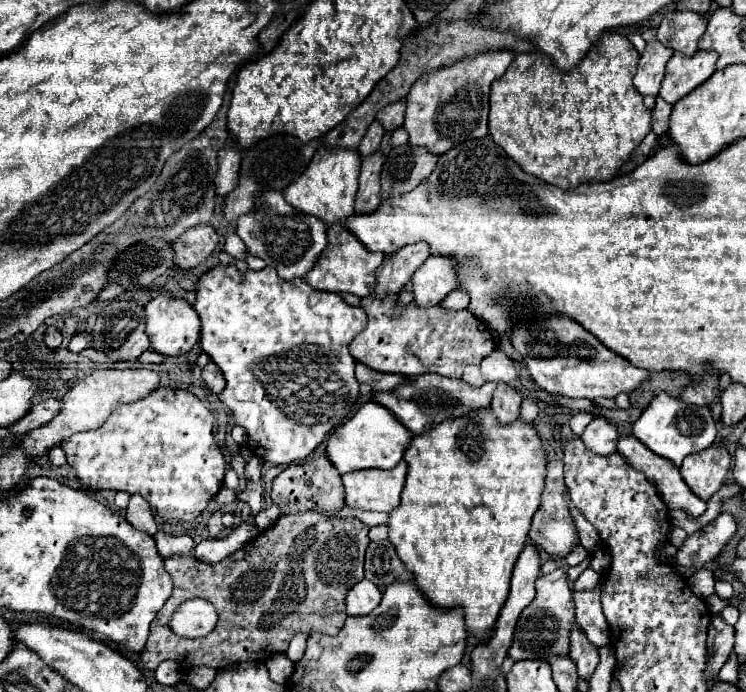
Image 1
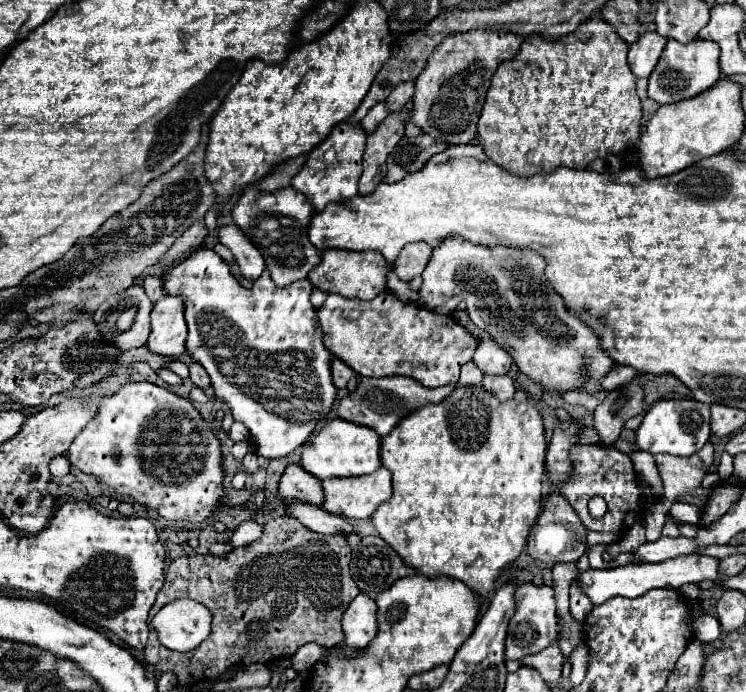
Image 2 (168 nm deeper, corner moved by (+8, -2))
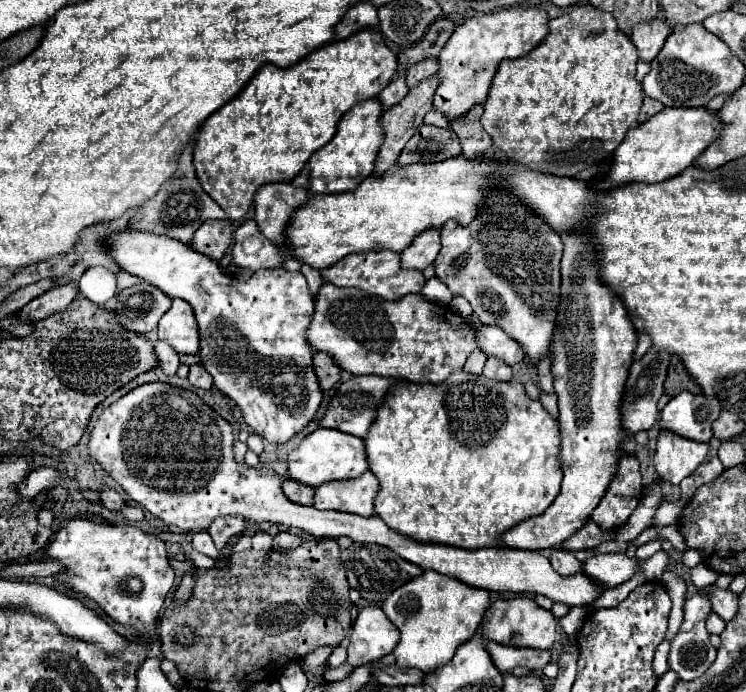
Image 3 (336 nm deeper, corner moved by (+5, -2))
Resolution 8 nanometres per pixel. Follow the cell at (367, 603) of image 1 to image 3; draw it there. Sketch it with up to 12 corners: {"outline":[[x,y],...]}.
{"outline":[[378,604],[358,610],[346,664],[358,668],[398,644]]}

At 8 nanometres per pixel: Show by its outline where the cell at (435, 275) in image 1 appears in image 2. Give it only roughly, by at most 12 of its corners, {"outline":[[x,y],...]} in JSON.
{"outline":[[449,236],[419,304],[475,326],[553,394],[613,360],[539,252]]}

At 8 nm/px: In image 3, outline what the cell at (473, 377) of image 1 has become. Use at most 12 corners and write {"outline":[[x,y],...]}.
{"outline":[[474,350],[468,356],[464,370],[482,374],[486,354]]}

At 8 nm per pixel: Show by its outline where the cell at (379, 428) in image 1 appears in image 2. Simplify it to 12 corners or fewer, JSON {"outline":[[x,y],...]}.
{"outline":[[333,420],[303,444],[315,478],[363,476],[381,466],[371,428]]}

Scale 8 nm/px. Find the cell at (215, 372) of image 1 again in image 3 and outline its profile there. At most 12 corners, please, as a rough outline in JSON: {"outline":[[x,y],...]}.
{"outline":[[192,364],[188,380],[196,388],[212,388],[202,364]]}

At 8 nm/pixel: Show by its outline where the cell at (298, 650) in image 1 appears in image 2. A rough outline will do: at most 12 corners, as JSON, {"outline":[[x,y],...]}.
{"outline":[[305,644],[293,654],[295,668],[309,670],[325,648]]}

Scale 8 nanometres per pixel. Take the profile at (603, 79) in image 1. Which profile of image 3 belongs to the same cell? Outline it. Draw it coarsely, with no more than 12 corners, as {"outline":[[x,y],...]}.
{"outline":[[590,4],[500,62],[480,122],[576,176],[638,126],[638,52]]}

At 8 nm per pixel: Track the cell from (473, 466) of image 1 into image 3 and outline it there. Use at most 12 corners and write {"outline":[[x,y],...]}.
{"outline":[[520,382],[400,384],[366,440],[386,524],[504,548],[560,490]]}

